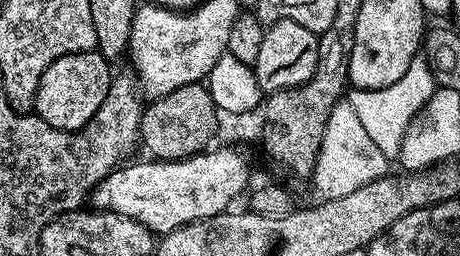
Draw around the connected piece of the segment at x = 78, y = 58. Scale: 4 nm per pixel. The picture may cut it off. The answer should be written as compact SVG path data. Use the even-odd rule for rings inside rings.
M97 50L62 55L42 70L36 80L33 114L57 131L79 131L106 99L106 63Z

